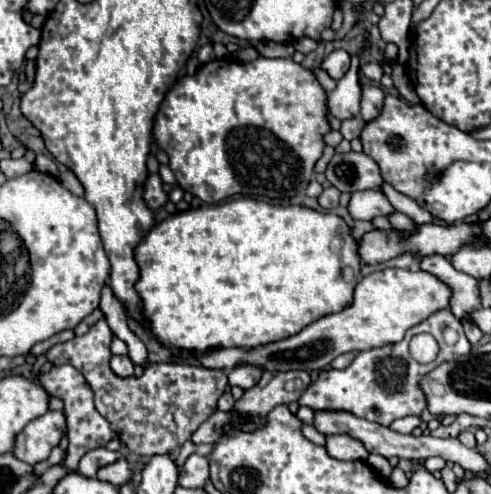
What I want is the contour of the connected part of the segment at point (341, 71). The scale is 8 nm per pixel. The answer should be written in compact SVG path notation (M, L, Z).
M337 49L337 51L329 53L323 59L321 69L325 69L333 81L339 81L347 73L347 69L349 69L349 53L343 51L343 49Z

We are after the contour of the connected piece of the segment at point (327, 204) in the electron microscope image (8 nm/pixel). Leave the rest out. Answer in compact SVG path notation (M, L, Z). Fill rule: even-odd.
M327 187L327 189L323 189L323 193L319 195L319 205L321 205L321 209L325 209L325 211L333 211L337 205L339 205L339 191L335 189L335 187Z

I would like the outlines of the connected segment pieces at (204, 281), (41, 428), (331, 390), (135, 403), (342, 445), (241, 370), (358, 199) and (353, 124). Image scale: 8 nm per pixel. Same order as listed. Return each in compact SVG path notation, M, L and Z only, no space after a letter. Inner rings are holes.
M233 199L219 205L203 205L201 209L191 209L183 213L169 215L165 221L155 225L143 241L135 247L135 261L139 265L139 279L135 283L135 291L143 301L143 319L149 323L149 333L165 347L177 351L209 351L223 347L259 347L267 343L275 343L279 339L291 337L299 333L311 321L341 311L351 303L355 283L359 279L361 259L357 255L357 241L351 237L345 221L333 213L311 211L301 205L271 205L255 199Z
M47 411L45 415L27 423L27 427L15 437L13 455L25 463L39 463L43 455L49 455L59 445L65 429L63 411Z
M449 309L437 311L423 323L411 327L399 343L361 351L361 353L357 353L353 363L345 369L321 371L317 381L313 381L307 387L307 391L301 395L299 407L309 407L313 411L349 411L357 417L375 421L379 425L391 425L395 419L407 417L407 415L421 415L427 409L427 399L423 399L423 391L419 391L419 379L423 379L423 375L427 375L427 371L433 371L435 367L439 367L439 363L455 361L461 355L467 355L469 349L471 349L471 345L463 333L463 325L455 319L455 315L451 315ZM445 329L457 331L455 343L445 341L445 337L443 337ZM417 333L431 333L439 341L439 355L429 365L417 363L409 355L409 349L407 349L409 341Z
M101 319L89 333L51 347L47 359L51 365L71 363L85 375L95 393L97 411L111 423L131 453L139 457L175 453L217 409L217 399L227 389L227 375L223 371L183 363L153 363L141 377L117 377L109 367L111 337L113 333L107 321ZM105 395L109 395L107 403L103 401Z
M331 435L327 439L327 455L341 461L351 461L351 459L367 461L367 449L349 435Z
M239 365L233 371L229 371L229 385L237 385L241 389L249 389L261 379L261 375L263 375L263 371L259 371L259 367Z
M357 191L351 195L347 211L353 219L369 221L377 215L389 215L393 207L381 191Z
M355 117L355 119L347 119L347 121L343 121L341 135L343 135L347 141L353 141L355 137L361 135L363 127L365 127L365 121L363 121L363 119L359 119L359 117Z

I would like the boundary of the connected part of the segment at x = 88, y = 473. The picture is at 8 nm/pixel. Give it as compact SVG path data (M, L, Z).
M105 447L93 449L93 451L83 455L83 459L79 463L79 473L85 475L85 477L95 477L101 467L115 463L119 457L121 457L119 451L111 451L111 449L105 449Z

